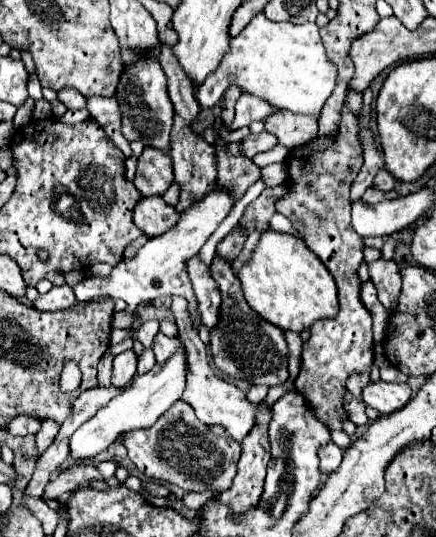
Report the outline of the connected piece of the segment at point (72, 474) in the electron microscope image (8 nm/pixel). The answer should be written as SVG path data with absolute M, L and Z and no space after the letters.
M80 463L80 465L72 465L72 467L62 469L60 475L58 475L54 481L50 481L50 483L46 485L46 491L44 491L42 499L46 501L46 499L56 499L56 497L62 495L62 493L72 493L72 491L76 491L78 487L86 485L86 483L92 481L92 479L104 481L104 483L108 483L108 485L118 483L116 477L104 479L104 477L100 475L100 471L98 471L94 465Z

